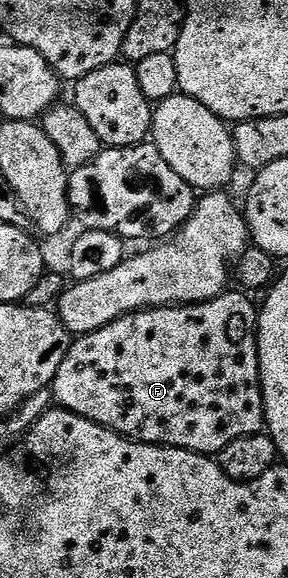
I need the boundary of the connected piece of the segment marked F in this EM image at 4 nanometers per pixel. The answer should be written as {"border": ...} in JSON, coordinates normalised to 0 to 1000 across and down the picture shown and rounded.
{"border":[[[781,505],[722,522],[656,522],[618,529],[531,529],[507,536],[472,536],[458,543],[424,547],[323,576],[267,583],[243,609],[215,626],[177,676],[191,701],[212,709],[240,709],[344,737],[382,740],[427,751],[434,758],[469,758],[479,765],[517,765],[538,772],[601,772],[622,779],[656,779],[677,785],[726,789],[760,787],[799,761],[826,761],[826,754],[896,751],[920,742],[917,687],[903,670],[903,631],[896,630],[896,588],[889,587],[889,552],[896,548],[892,524],[875,524],[858,507],[806,509]]]}

